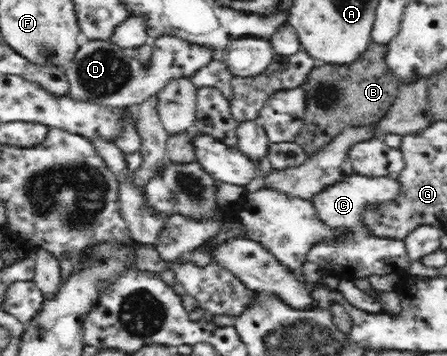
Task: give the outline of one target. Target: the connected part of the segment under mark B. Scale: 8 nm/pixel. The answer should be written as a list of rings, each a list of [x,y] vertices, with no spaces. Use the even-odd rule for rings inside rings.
[[[371,44],[356,61],[349,64],[327,64],[313,67],[302,85],[306,95],[304,126],[295,138],[311,156],[325,144],[342,134],[345,128],[379,123],[398,95],[400,78],[386,63],[386,44]]]

